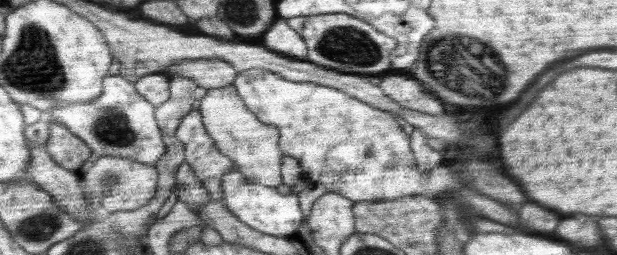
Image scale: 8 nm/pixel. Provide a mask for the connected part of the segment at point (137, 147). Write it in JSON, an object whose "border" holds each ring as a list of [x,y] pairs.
{"border":[[[116,71],[105,77],[102,93],[95,100],[62,104],[43,113],[43,117],[69,129],[100,157],[122,157],[155,167],[166,151],[155,118],[155,108],[153,103],[138,93],[135,82],[122,77]]]}

